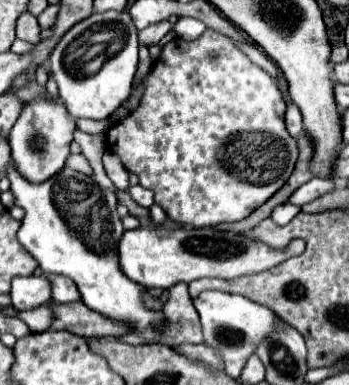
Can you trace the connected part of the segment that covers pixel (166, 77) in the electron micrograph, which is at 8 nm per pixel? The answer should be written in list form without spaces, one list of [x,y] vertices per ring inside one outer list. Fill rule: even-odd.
[[[208,28],[200,36],[200,40],[186,42],[186,40],[174,38],[172,42],[168,42],[164,46],[156,66],[152,68],[150,76],[144,82],[144,94],[140,98],[138,108],[134,112],[130,112],[130,116],[126,120],[116,122],[106,132],[106,138],[108,138],[110,150],[116,152],[120,156],[120,160],[124,162],[124,168],[140,178],[140,186],[154,192],[154,202],[166,210],[170,220],[174,220],[182,226],[204,228],[204,226],[216,226],[216,224],[222,224],[222,222],[244,220],[246,216],[250,216],[258,206],[262,206],[274,192],[278,192],[286,184],[286,180],[290,178],[290,174],[294,170],[296,158],[298,158],[298,144],[294,144],[294,138],[286,130],[284,112],[286,112],[286,102],[284,102],[276,82],[262,68],[258,68],[254,62],[250,62],[250,58],[230,38],[226,38],[226,36]]]

